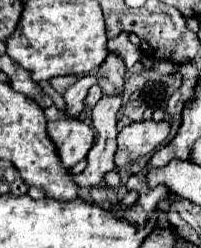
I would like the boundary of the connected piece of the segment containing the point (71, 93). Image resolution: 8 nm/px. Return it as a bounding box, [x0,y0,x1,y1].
[63,75,95,119]

